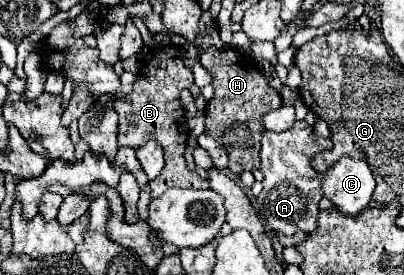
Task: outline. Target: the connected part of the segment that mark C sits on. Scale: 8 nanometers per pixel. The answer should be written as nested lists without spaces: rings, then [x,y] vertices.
[[[341,158],[323,176],[323,196],[329,198],[343,214],[359,216],[371,202],[375,190],[375,176],[367,162],[355,158]]]

